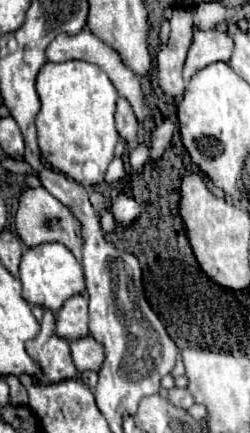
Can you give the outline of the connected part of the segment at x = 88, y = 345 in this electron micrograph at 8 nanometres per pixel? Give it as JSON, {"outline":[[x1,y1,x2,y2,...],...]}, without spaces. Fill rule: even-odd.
{"outline":[[85,336,85,338,77,338,71,340,71,354,73,354,73,362,75,368,79,372,85,370,99,370,101,362,103,362,103,346,93,338,93,336]]}

